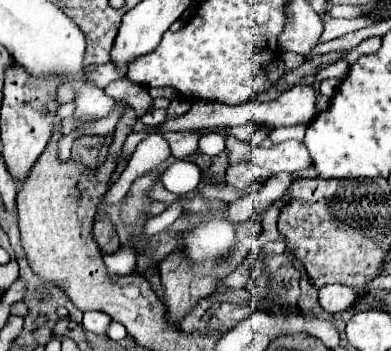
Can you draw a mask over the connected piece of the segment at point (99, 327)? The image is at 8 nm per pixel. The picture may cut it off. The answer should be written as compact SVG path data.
M87 311L83 315L83 327L91 333L97 333L97 335L103 335L107 333L107 325L111 323L109 315L101 313L101 311Z

